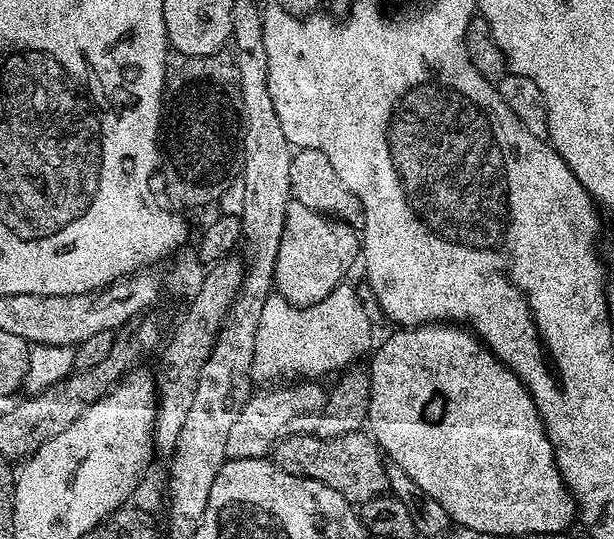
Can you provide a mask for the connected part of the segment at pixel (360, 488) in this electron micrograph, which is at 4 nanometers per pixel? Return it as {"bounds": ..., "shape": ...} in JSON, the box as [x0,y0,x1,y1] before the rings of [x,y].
{"bounds":[273,430,389,504],"shape":[[[354,430],[336,438],[319,438],[315,434],[294,434],[275,443],[273,461],[277,468],[281,468],[293,476],[312,478],[325,483],[329,488],[333,488],[333,492],[341,492],[341,496],[345,496],[345,500],[352,504],[365,503],[370,498],[376,498],[378,494],[388,493],[389,490],[385,455],[370,433],[363,430]]]}

